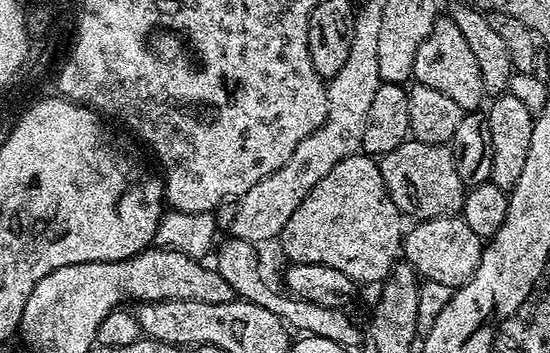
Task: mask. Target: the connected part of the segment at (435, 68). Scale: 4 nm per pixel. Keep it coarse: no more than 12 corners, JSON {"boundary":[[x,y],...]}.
{"boundary":[[437,18],[415,83],[465,110],[485,103],[478,61],[462,30]]}

